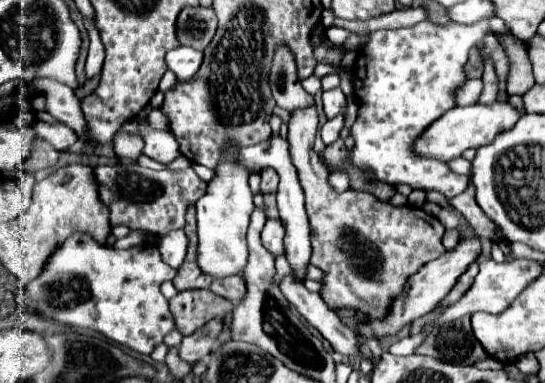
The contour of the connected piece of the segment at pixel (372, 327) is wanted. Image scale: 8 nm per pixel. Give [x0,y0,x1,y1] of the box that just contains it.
[360,234,482,338]

